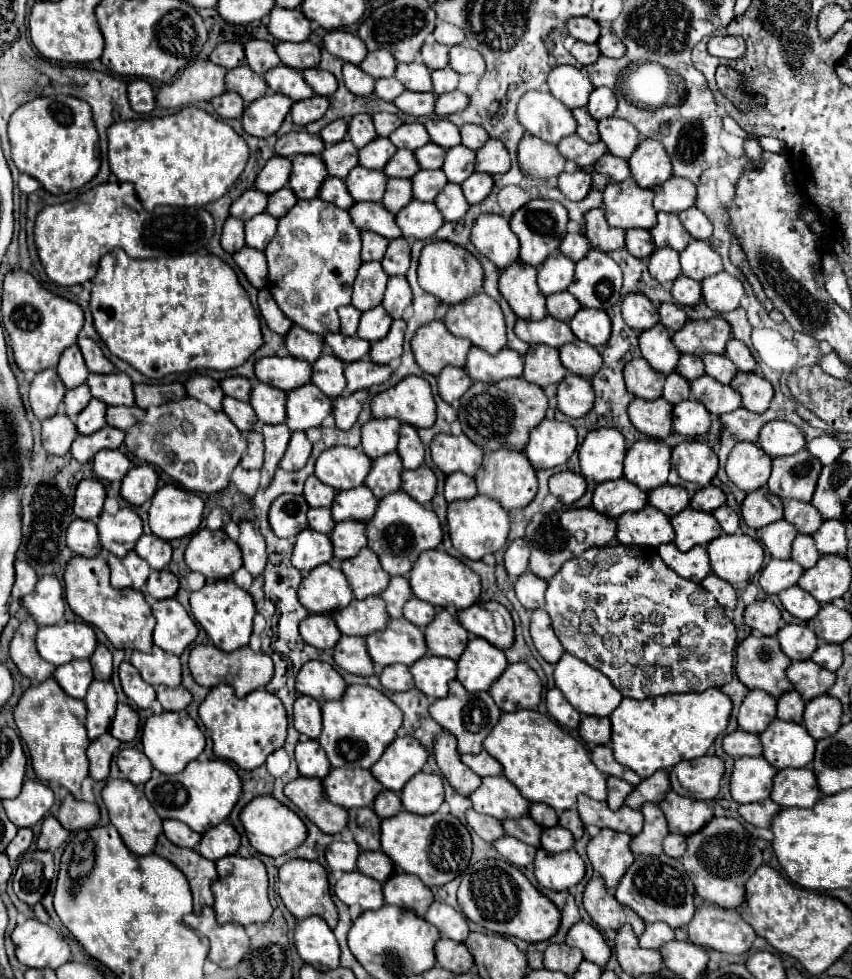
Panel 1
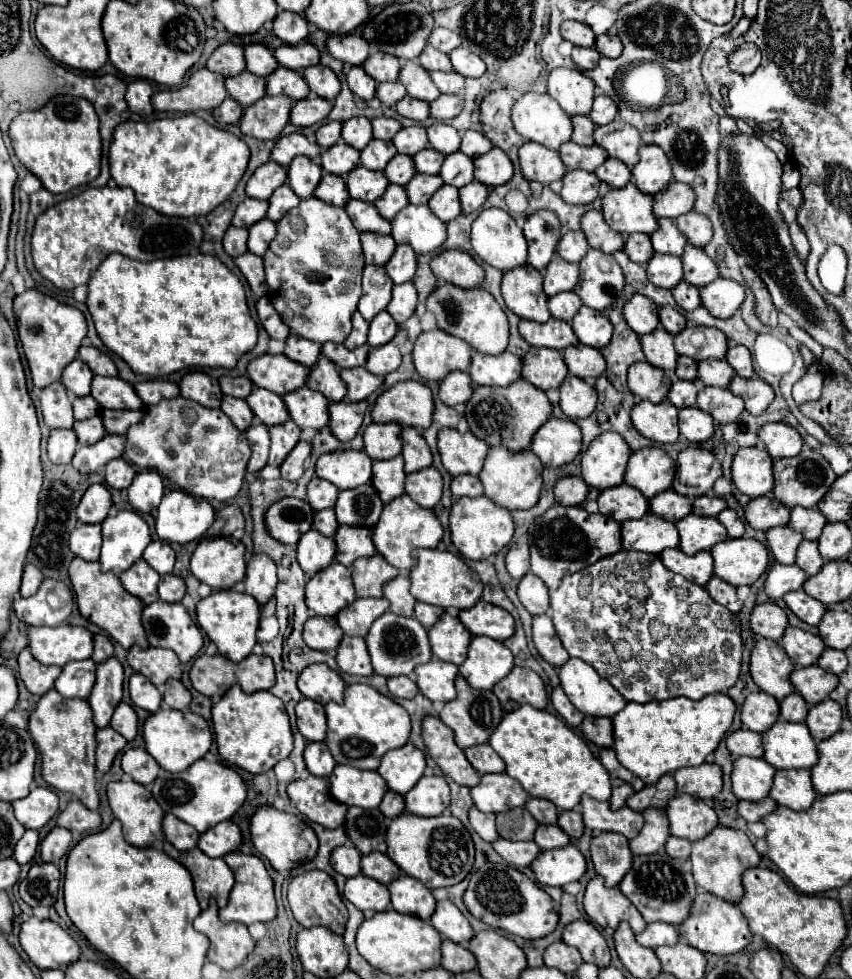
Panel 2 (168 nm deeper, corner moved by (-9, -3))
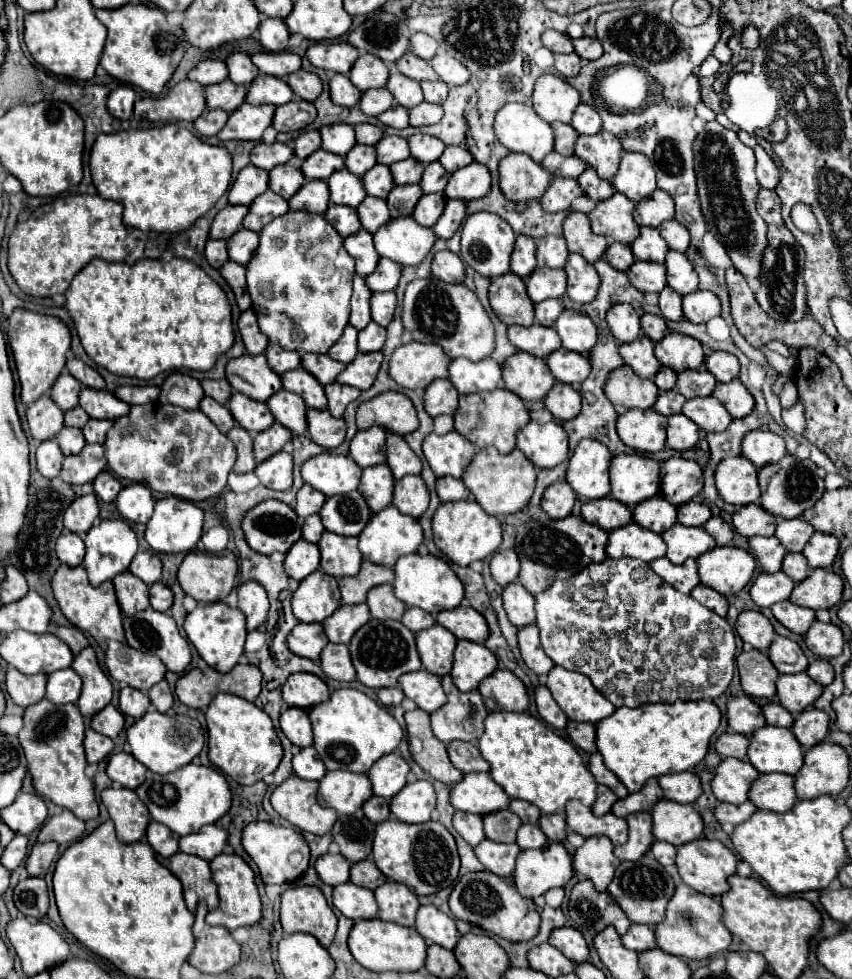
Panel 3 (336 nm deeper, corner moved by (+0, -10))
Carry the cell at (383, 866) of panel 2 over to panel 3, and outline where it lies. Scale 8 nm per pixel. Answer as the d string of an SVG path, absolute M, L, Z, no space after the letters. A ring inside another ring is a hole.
M366 859L366 861L360 861L360 863L354 863L350 867L350 881L354 885L362 885L366 889L376 889L380 887L382 883L386 883L386 877L384 873L380 873L380 869L376 867L376 863L372 859Z

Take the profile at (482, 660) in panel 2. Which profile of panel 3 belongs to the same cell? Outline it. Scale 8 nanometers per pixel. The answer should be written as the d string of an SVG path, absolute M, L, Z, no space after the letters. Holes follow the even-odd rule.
M458 641L450 677L460 691L478 689L480 681L490 677L496 669L498 669L496 655L488 651L482 643Z

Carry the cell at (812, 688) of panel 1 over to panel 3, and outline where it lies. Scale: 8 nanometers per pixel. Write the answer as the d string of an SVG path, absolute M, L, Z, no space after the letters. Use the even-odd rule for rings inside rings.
M806 671L794 675L780 675L776 687L778 687L778 701L790 713L802 713L804 709L808 709L808 705L812 705L824 689L820 683L808 677Z

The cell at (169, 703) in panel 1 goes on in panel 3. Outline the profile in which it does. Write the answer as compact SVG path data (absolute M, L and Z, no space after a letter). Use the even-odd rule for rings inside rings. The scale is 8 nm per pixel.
M160 681L160 683L156 683L150 689L150 699L152 699L154 707L160 713L166 713L172 707L172 703L174 703L174 695L172 695L172 691L170 691L170 687L168 687L166 681Z

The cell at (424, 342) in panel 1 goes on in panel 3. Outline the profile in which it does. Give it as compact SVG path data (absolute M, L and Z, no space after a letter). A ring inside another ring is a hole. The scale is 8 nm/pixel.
M410 341L390 357L390 375L406 389L426 389L434 379L448 377L450 357L434 343Z

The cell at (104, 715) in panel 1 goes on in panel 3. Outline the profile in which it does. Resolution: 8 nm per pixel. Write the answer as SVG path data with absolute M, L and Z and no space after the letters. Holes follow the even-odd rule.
M92 647L84 649L80 655L74 657L72 669L82 677L82 695L78 699L80 713L84 719L92 719L100 713L112 699L112 683L108 675L102 671L96 653Z

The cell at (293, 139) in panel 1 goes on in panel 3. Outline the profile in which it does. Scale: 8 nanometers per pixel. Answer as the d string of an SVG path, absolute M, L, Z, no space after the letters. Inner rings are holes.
M258 143L254 149L252 149L252 155L250 155L250 161L252 165L264 169L264 171L270 171L274 169L276 165L282 165L282 163L288 163L290 159L294 157L294 149L288 147L286 143Z

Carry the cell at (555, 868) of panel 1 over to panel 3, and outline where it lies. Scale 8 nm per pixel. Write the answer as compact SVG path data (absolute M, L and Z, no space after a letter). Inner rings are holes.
M550 843L544 851L528 849L520 853L514 869L514 883L522 897L534 899L552 887L564 887L572 875L570 853L562 843Z

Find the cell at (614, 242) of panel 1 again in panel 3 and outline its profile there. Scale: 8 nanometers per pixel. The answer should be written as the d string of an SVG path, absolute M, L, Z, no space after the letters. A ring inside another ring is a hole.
M572 211L566 217L564 239L568 241L570 253L580 253L590 263L596 263L606 253L606 249L610 245L610 241L606 237L592 233L588 215L578 213L578 211Z

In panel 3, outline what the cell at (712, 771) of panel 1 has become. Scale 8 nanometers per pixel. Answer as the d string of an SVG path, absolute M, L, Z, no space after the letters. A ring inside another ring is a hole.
M690 771L668 773L662 775L658 781L664 791L664 797L676 803L694 803L702 795L702 785L698 775Z

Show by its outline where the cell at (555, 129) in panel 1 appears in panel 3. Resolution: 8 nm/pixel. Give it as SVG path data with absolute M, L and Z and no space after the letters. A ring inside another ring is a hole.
M506 103L496 115L494 131L504 147L526 153L538 163L554 151L554 131L550 123L536 115L532 105Z

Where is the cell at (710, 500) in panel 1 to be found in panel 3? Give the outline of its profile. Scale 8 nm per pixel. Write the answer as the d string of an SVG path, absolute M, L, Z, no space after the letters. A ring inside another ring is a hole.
M684 503L678 507L678 523L682 525L704 525L712 517L706 503Z

